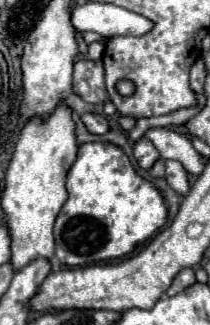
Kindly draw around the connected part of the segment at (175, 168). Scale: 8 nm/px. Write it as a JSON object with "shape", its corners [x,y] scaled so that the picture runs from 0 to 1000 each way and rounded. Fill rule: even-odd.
{"shape":[[[800,492],[790,498],[790,560],[810,566],[819,585],[838,585],[848,597],[895,597],[895,529],[876,523],[876,511],[838,492]]]}

